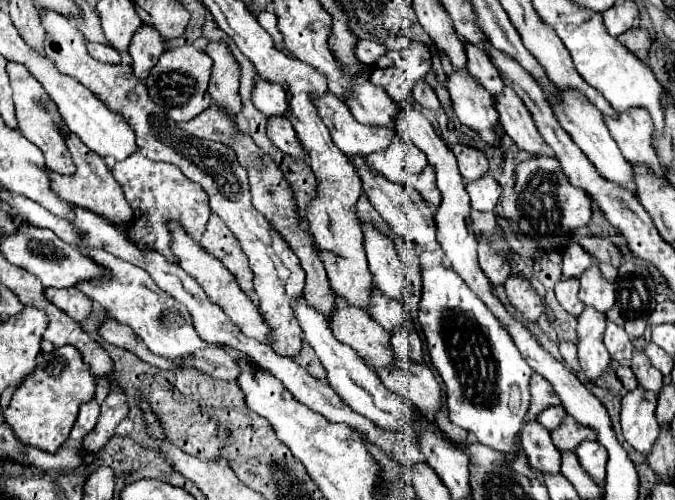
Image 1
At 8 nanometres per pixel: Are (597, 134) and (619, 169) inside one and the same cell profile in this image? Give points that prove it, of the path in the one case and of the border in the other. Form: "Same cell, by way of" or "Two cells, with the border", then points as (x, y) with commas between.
Same cell, by way of (606, 150)

